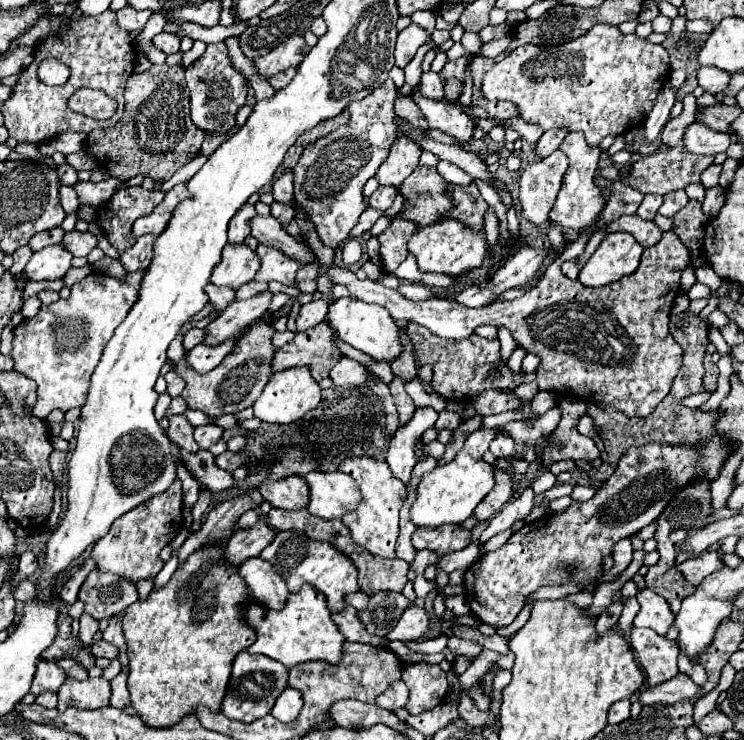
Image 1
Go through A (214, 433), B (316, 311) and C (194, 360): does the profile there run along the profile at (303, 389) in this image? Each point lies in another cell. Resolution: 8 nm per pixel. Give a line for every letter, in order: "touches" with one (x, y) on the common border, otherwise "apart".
A: apart
B: apart
C: apart

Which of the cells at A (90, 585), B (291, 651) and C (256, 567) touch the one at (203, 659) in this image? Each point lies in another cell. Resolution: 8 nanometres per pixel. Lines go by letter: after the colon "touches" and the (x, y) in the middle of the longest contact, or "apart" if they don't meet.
A: touches (130, 604)
B: touches (247, 624)
C: touches (244, 581)

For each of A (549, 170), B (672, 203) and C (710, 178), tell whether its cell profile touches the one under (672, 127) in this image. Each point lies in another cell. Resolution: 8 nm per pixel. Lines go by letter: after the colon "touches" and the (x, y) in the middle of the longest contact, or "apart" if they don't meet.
A: apart
B: touches (674, 190)
C: touches (702, 171)

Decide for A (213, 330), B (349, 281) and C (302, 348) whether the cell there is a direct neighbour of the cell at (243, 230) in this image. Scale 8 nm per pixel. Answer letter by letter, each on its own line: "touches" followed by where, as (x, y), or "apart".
A: apart
B: touches (250, 223)
C: apart

